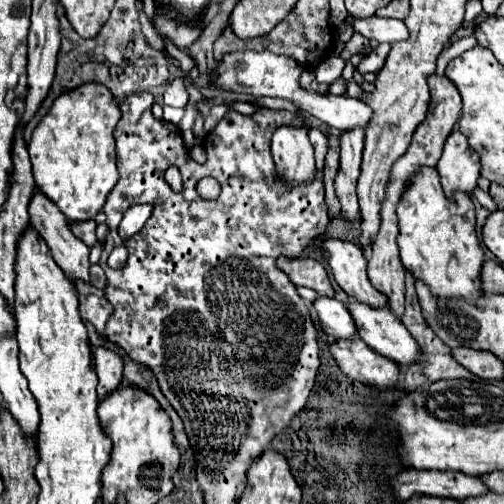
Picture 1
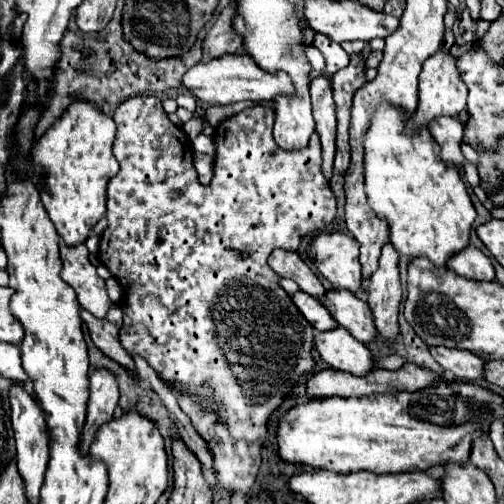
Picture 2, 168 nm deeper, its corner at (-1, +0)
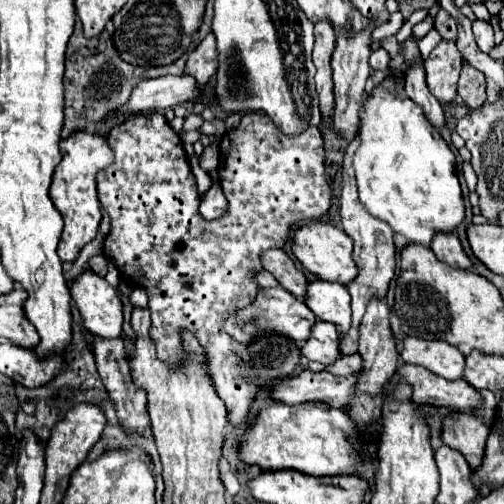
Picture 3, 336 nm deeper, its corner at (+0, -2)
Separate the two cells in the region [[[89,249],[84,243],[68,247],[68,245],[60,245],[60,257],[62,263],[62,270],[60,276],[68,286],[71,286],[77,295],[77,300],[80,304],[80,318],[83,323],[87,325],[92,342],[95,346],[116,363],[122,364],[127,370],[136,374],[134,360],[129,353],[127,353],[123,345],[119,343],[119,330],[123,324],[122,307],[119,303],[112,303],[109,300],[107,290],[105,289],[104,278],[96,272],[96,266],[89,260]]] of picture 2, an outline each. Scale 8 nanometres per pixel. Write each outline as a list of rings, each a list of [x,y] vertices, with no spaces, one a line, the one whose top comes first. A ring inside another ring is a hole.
[[[84,243],[68,247],[60,245],[62,270],[60,276],[77,295],[80,307],[91,312],[91,315],[103,319],[112,301],[105,289],[104,278],[96,272],[96,266],[89,260],[89,249]]]
[[[112,303],[107,314],[103,319],[91,315],[91,312],[86,311],[85,308],[80,307],[80,318],[83,323],[87,325],[92,342],[95,346],[116,363],[122,364],[127,370],[136,374],[134,360],[129,353],[127,353],[123,345],[119,343],[119,330],[123,324],[122,307],[119,303]]]

